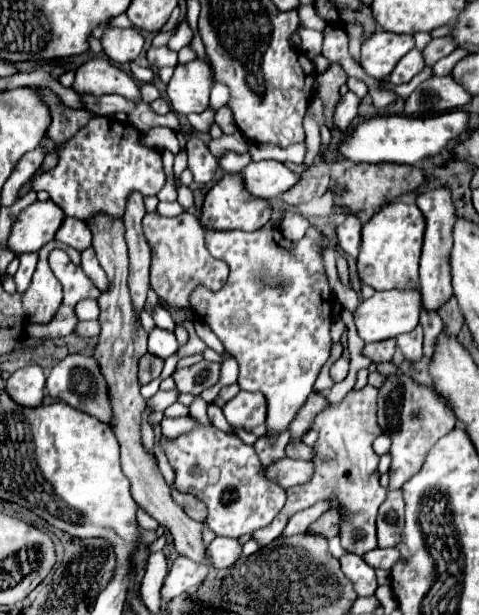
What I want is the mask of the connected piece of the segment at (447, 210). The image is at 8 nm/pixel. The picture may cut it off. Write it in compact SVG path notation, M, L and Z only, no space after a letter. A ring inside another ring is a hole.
M444 185L418 195L416 205L422 209L422 213L426 217L426 235L424 235L424 247L422 247L422 259L420 259L422 303L428 311L436 311L452 295L450 249L452 249L452 229L454 229L454 221L458 219L458 215L456 215L456 207L452 201L452 193Z

